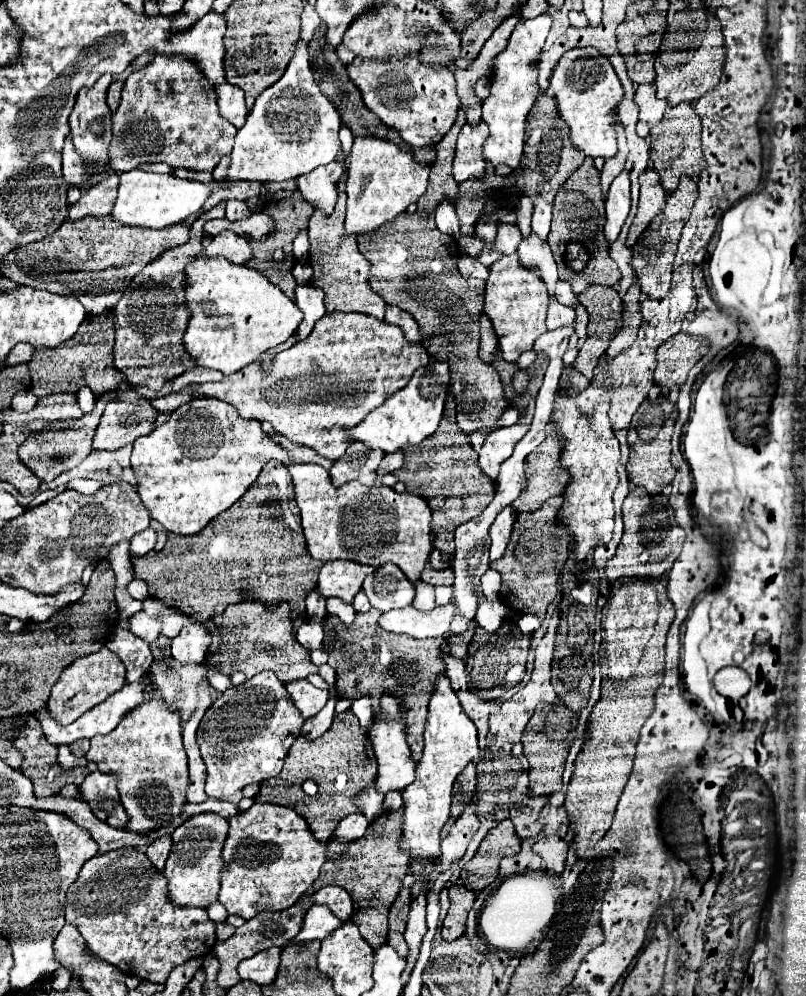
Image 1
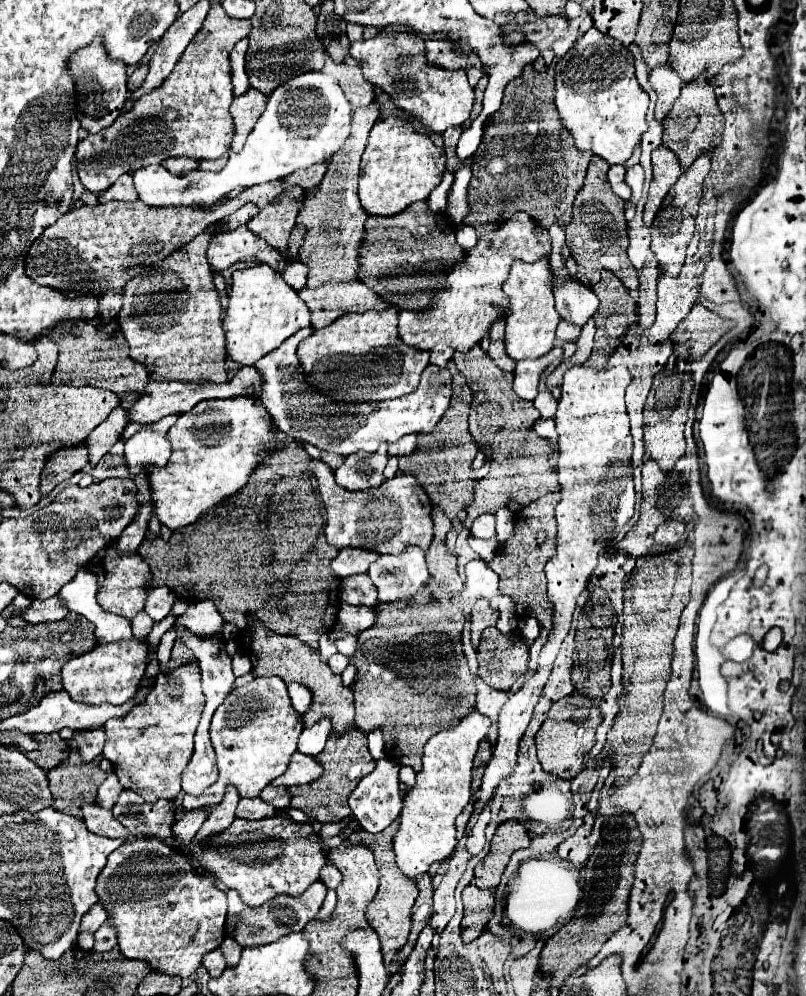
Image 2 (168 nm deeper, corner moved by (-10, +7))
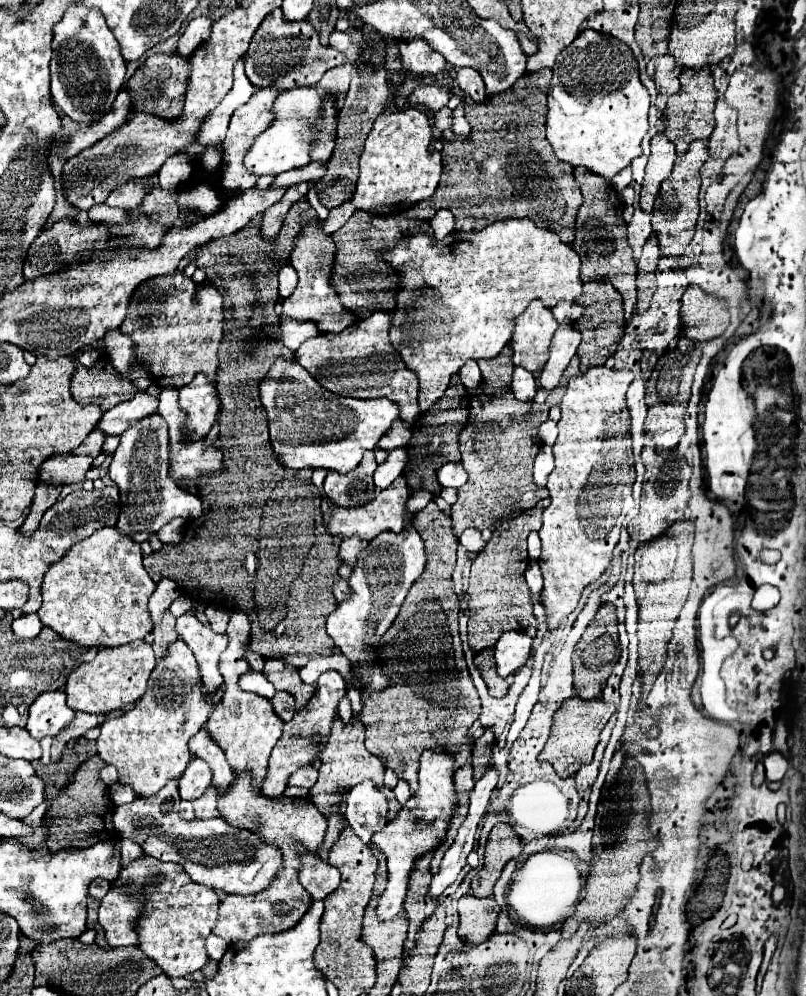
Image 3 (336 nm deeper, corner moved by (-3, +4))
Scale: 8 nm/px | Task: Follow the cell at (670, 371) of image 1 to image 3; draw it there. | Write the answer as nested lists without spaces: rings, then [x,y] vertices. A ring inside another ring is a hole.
[[[688,287],[682,297],[680,321],[684,335],[698,343],[722,335],[730,323],[730,315],[722,299],[706,295],[698,287]]]

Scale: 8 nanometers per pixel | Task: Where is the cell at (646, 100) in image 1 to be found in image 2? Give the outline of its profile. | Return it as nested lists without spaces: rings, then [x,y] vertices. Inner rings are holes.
[[[659,64],[651,70],[649,74],[649,82],[653,86],[653,90],[657,92],[657,108],[655,108],[655,120],[663,120],[669,114],[669,108],[673,106],[675,98],[681,92],[683,80],[677,76],[677,72],[673,72],[671,64]]]

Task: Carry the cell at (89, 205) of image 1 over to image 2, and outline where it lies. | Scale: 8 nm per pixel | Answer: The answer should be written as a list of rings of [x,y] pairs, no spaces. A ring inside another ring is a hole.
[[[123,174],[109,190],[99,194],[99,202],[109,202],[109,200],[127,200],[127,202],[133,202],[137,198],[139,196],[137,196],[137,190],[133,186],[131,174]]]

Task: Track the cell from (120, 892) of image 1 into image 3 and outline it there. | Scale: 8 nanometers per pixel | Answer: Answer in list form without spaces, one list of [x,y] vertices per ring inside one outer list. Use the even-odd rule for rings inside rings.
[[[142,853],[130,865],[122,867],[112,883],[122,889],[130,885],[130,889],[138,891],[138,901],[142,903],[142,911],[134,921],[138,947],[148,959],[158,963],[162,973],[168,977],[186,977],[208,963],[204,945],[218,919],[220,905],[214,889],[194,883],[182,865],[164,863],[148,853]]]

